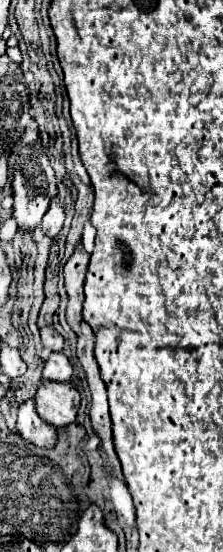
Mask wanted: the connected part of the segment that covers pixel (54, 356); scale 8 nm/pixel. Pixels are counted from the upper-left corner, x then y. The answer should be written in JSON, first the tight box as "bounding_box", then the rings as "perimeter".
{"bounding_box":[43,352,71,382],"perimeter":[[[51,352],[51,356],[45,362],[43,378],[53,382],[69,382],[71,378],[71,364],[63,352]]]}

